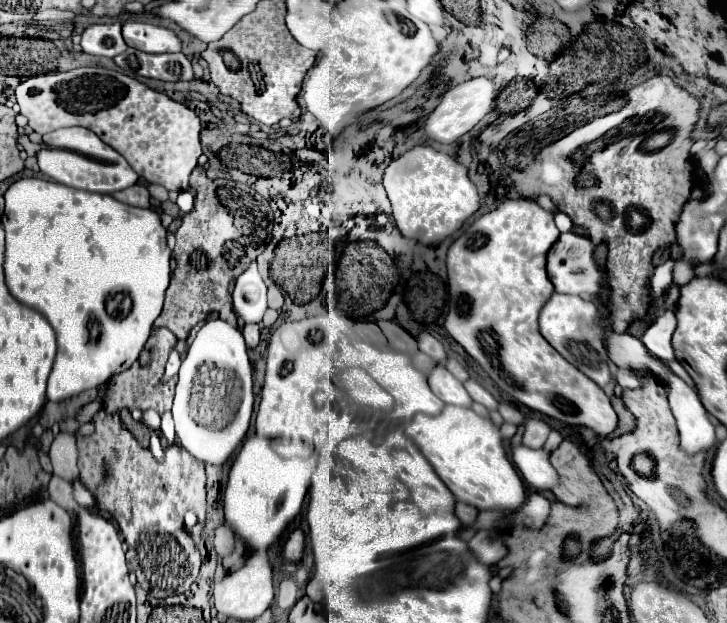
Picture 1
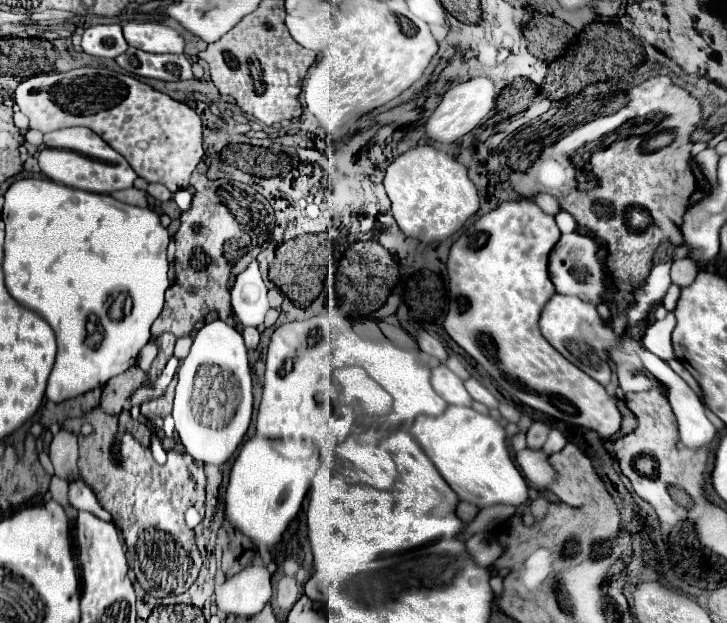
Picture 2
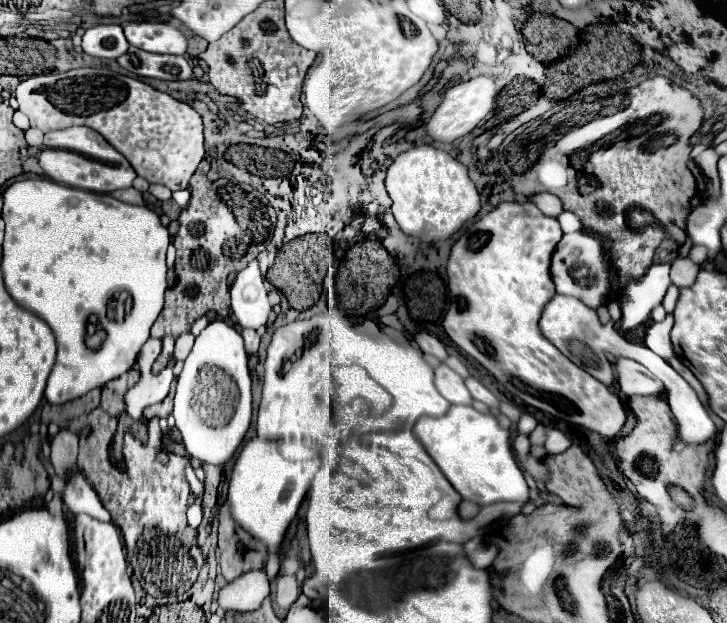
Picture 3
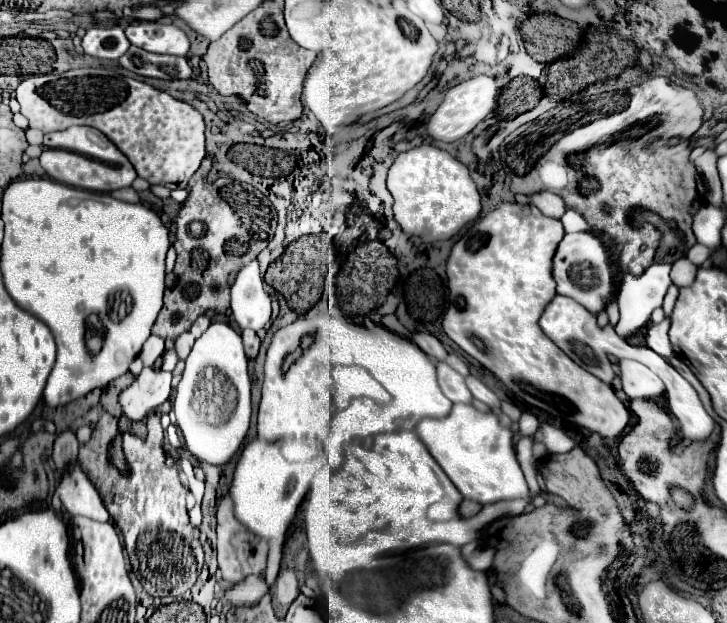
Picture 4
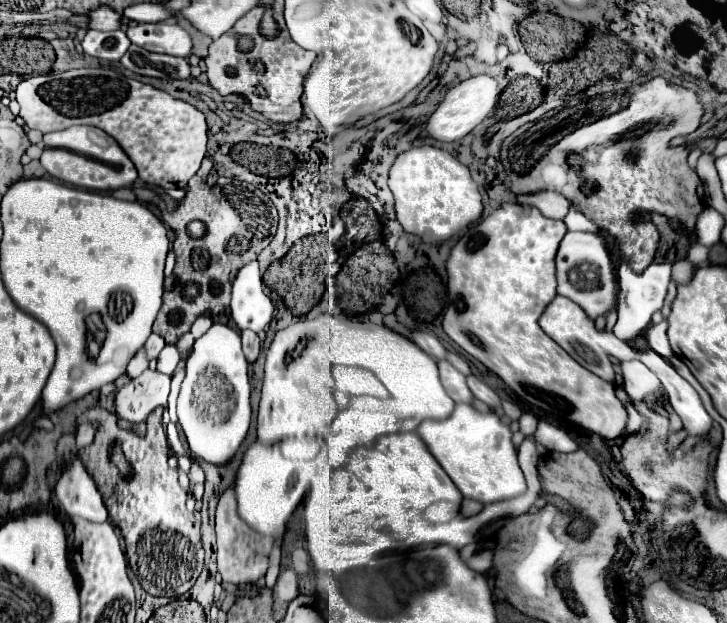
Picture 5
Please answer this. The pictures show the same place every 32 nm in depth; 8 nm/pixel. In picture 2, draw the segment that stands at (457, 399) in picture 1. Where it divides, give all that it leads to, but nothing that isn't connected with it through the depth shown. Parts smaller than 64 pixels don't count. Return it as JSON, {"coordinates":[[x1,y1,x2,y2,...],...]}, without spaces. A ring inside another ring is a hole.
{"coordinates":[[440,364,432,370,432,386,448,404,460,404,460,406,472,404,472,398,464,388,464,382,452,370,448,370,446,364]]}

